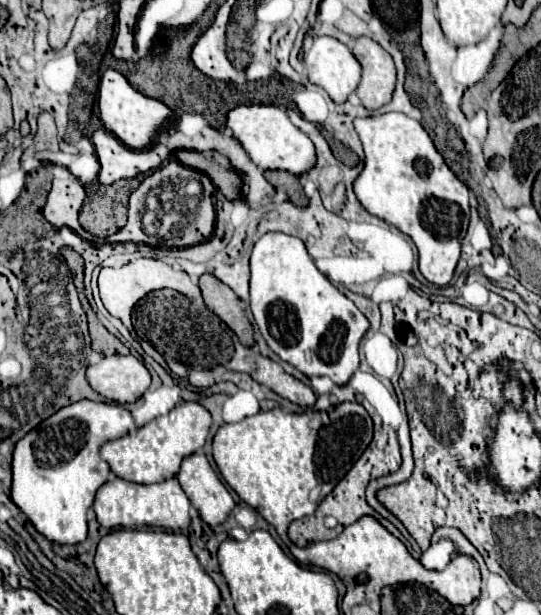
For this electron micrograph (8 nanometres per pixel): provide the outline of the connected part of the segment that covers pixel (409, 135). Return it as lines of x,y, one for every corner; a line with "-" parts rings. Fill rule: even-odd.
383,113
371,117
357,117
353,121
355,131
363,143
365,151
365,167
353,183
357,201
363,209
385,223
397,227
401,233
409,235
419,251
419,271
433,285
447,285
453,277
455,265
461,253
461,241
467,233
469,225
469,189
461,183
455,173
445,165
443,157
435,149
431,137
421,127
419,116
403,115
403,113

